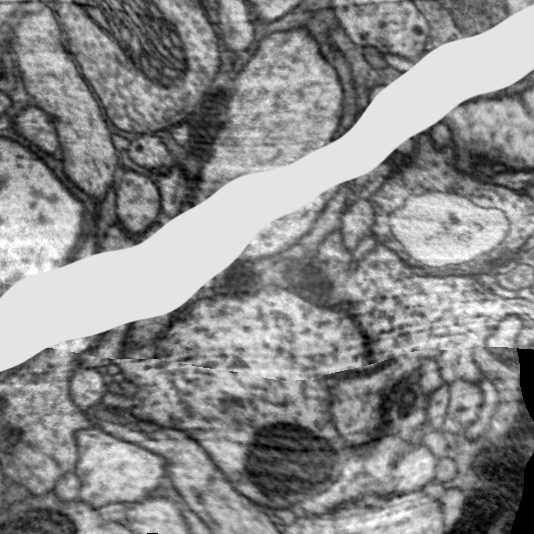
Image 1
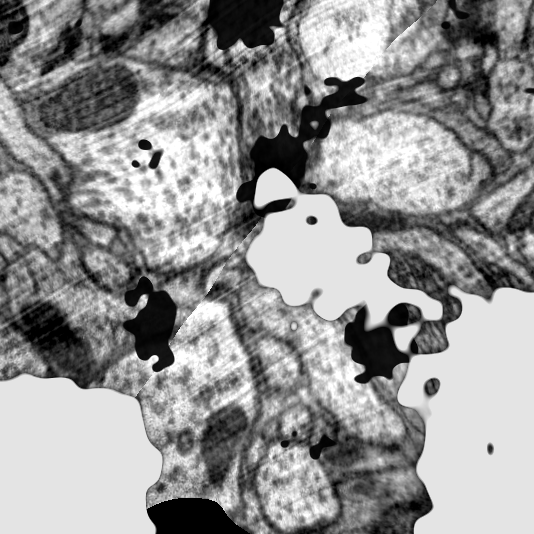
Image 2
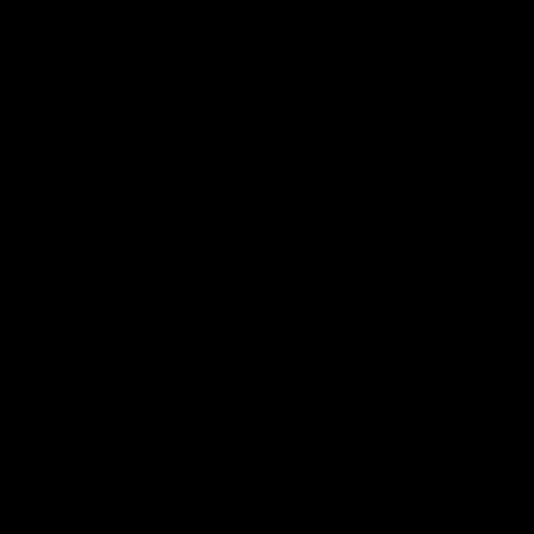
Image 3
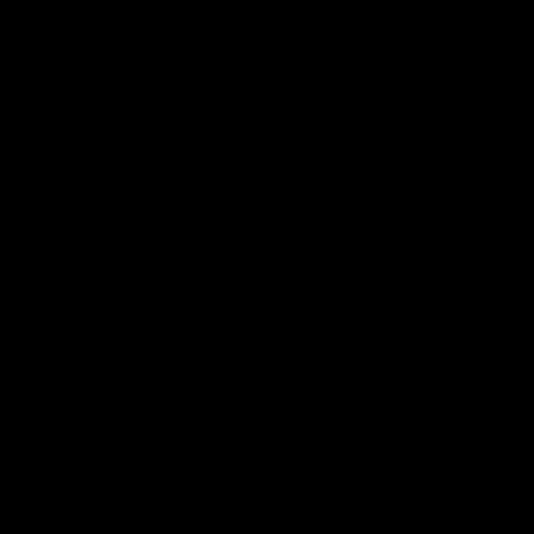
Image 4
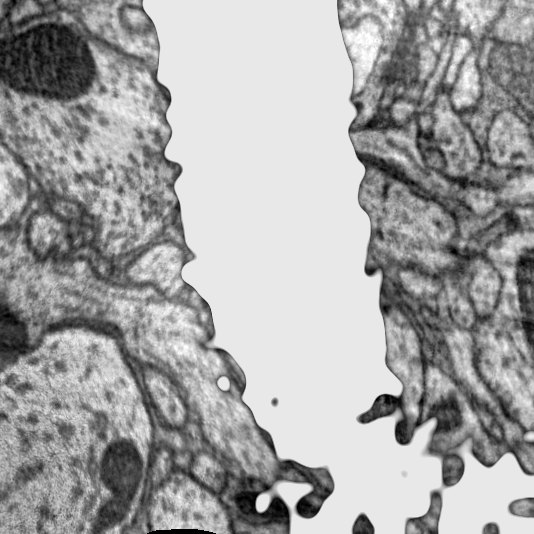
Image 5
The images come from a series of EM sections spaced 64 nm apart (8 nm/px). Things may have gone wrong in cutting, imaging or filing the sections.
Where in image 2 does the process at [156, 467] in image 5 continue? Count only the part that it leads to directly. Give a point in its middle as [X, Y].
[254, 457]

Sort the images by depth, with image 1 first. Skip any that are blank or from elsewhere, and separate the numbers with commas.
1, 2, 5

